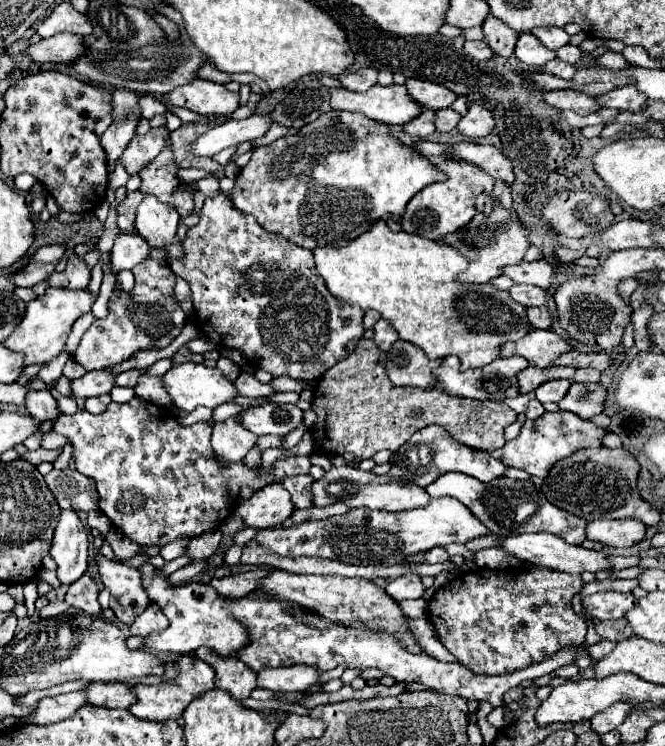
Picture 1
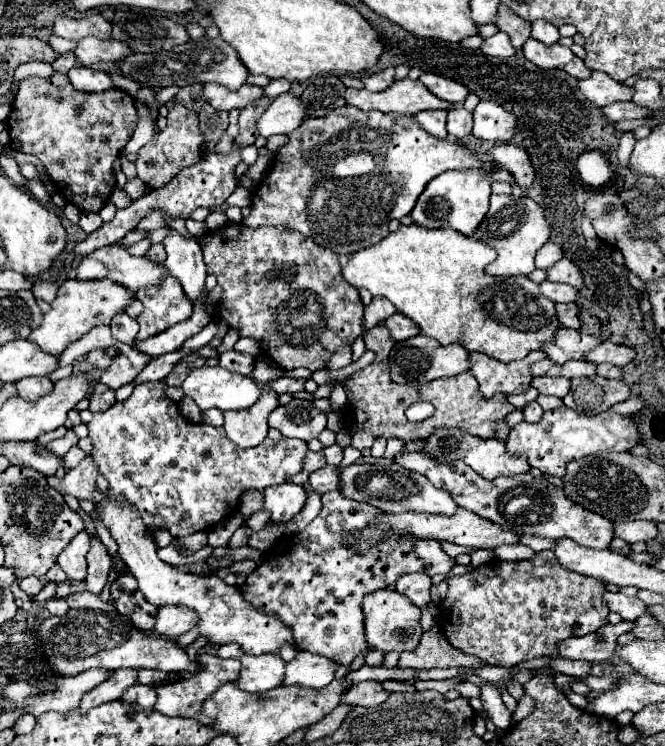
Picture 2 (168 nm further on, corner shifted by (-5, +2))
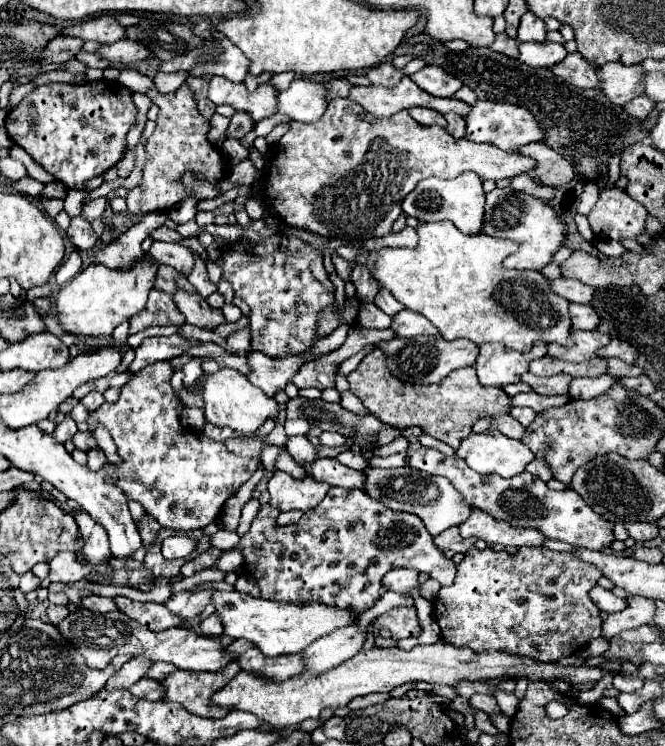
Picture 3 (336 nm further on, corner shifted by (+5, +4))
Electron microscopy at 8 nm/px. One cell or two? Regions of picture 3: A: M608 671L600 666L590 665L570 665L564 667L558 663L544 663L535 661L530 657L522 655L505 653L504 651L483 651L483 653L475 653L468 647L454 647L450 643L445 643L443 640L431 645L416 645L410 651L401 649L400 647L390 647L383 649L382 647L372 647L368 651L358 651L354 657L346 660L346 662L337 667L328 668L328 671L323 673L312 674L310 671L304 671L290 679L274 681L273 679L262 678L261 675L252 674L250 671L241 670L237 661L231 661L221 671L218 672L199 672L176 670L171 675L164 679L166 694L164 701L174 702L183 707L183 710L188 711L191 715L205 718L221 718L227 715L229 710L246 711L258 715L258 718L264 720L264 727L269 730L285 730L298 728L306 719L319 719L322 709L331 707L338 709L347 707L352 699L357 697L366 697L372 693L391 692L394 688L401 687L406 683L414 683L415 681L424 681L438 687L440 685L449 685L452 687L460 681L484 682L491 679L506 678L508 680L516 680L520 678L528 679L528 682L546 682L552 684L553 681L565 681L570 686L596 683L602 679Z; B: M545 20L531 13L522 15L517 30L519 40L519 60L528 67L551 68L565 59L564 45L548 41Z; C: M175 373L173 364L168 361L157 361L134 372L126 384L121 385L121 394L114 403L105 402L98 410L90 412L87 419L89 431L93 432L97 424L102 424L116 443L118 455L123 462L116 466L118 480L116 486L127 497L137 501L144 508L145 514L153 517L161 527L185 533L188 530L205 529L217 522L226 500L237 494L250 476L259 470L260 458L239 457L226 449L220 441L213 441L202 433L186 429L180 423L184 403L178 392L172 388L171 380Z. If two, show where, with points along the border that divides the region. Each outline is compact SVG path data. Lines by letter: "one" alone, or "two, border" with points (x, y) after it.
A: two, border (241, 670), (211, 697), (215, 704), (228, 710)
B: two, border (547, 40), (533, 41), (519, 42)
C: one

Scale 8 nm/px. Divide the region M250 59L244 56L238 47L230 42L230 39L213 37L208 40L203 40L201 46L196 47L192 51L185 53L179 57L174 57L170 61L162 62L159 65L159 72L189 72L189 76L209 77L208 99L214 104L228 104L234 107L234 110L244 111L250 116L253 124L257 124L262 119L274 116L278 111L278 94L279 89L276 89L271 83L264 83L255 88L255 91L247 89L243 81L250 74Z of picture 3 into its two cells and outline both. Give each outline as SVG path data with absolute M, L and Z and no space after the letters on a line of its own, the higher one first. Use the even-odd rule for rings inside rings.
M213 37L201 46L159 65L159 72L189 72L189 76L221 76L233 83L242 83L250 74L250 59L230 39Z
M211 76L208 99L216 106L228 104L237 112L244 111L255 125L262 119L270 118L277 113L279 93L280 90L271 83L259 85L255 91L250 92L243 82L233 83L221 76Z

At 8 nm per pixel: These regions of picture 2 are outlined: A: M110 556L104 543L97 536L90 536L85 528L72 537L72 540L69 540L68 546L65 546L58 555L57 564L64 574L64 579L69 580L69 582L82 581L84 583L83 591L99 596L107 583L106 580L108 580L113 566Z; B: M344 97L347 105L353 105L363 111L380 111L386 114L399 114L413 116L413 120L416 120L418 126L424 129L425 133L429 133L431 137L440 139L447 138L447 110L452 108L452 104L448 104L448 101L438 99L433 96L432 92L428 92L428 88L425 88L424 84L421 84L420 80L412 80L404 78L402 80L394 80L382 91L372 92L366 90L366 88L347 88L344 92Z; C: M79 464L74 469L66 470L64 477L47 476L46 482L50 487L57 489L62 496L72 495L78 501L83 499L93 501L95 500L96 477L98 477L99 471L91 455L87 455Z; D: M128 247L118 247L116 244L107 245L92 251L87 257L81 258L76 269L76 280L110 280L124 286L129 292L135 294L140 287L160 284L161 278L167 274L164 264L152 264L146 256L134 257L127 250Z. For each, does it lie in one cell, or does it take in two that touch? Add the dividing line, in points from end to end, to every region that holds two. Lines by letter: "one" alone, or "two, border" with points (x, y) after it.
A: two, border (91, 536), (90, 547), (86, 556), (86, 576), (84, 581)
B: two, border (445, 111), (443, 109), (426, 109), (412, 115)
C: one
D: one

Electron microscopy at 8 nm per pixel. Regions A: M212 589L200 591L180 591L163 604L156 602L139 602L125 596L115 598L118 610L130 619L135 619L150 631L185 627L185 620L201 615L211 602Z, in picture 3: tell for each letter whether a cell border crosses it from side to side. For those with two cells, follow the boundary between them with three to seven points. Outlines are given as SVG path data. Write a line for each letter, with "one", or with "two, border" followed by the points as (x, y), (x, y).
A: two, border (162, 604), (173, 613), (185, 619)

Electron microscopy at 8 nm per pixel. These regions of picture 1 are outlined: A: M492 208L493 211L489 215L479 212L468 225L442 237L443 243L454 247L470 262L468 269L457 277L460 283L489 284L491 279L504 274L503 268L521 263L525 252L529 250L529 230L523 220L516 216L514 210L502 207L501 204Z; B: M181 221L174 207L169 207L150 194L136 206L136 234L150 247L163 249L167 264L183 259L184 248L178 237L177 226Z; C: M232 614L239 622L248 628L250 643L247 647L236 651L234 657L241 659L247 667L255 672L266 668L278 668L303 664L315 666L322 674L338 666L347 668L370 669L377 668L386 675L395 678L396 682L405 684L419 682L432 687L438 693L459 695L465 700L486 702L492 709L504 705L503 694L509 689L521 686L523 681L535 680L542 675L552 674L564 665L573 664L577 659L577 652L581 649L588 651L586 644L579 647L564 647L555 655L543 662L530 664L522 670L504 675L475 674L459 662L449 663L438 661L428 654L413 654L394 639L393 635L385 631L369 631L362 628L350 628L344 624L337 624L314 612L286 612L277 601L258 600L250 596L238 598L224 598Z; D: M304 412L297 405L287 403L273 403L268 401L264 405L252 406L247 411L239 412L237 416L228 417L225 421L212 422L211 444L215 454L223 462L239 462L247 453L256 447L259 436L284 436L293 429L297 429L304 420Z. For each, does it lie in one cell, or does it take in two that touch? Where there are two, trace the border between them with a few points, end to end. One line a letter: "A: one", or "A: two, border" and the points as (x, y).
A: one
B: one
C: one
D: two, border (237, 415), (239, 420), (258, 436)

